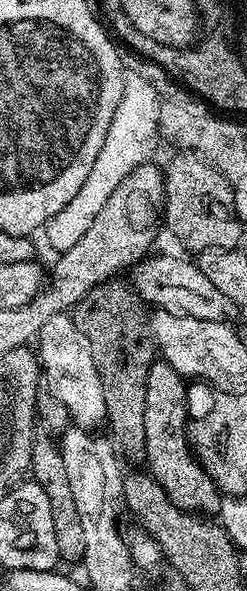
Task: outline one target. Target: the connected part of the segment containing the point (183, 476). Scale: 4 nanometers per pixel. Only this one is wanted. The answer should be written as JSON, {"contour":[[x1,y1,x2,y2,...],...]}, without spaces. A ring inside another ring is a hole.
{"contour":[[153,362,147,373,147,399,143,401,145,463,153,479,163,485,163,493,167,493,167,497,171,497,179,509,213,517,220,512,223,496,217,490,215,481,207,477,203,465,199,465,189,445,187,420,191,412,185,408,185,386,186,380,178,371,171,369,169,363]]}

